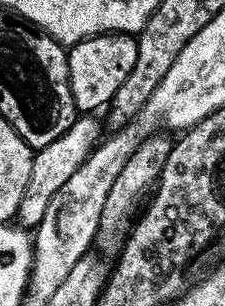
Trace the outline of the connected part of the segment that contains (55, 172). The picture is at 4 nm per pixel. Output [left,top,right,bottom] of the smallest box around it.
[16,116,104,228]

